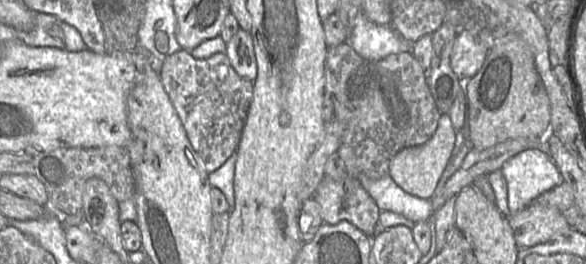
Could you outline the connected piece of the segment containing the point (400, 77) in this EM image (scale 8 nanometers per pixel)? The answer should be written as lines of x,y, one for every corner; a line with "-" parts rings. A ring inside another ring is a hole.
345,41
339,45
328,48
324,64
324,74
325,97
330,98
334,102
334,116
345,124
345,132
342,138
342,142
337,149
337,153
345,163
346,170
349,176
357,179
359,176
366,176
372,180
377,180
386,175
389,175
390,161
396,153
398,153
403,148
422,145
426,143
433,136
434,132
437,129
441,113
437,109
434,99
428,88
426,82
426,71
422,68
422,66
415,59
411,52
400,52
388,55
387,57
377,61
370,61
361,57
353,49
351,44
348,41

